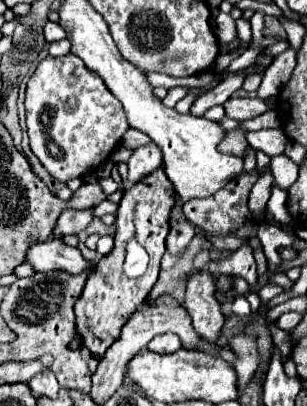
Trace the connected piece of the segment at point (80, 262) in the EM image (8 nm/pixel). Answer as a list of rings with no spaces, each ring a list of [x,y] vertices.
[[[55,237],[39,245],[33,245],[27,251],[25,263],[29,263],[35,271],[65,269],[71,275],[77,275],[87,267],[87,261],[83,259],[77,247],[69,247],[61,239],[55,239]]]

